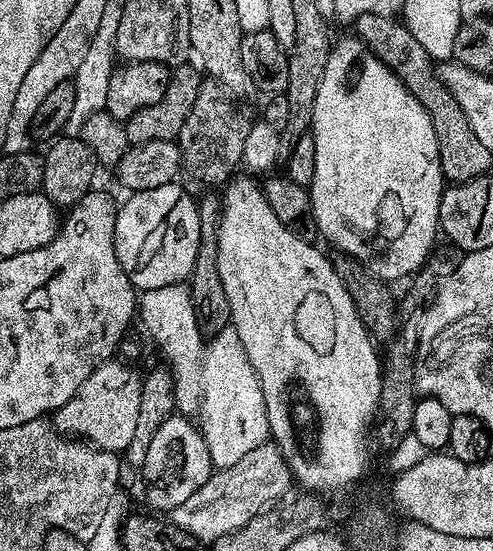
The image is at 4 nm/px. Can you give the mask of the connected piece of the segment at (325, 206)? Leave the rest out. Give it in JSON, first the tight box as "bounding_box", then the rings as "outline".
{"bounding_box":[309,39,445,279],"outline":[[[343,39],[334,44],[328,57],[324,76],[321,77],[320,87],[317,89],[316,104],[313,105],[313,119],[309,134],[315,143],[315,168],[313,181],[309,188],[311,196],[311,212],[319,226],[319,235],[322,238],[332,239],[347,255],[352,255],[359,263],[364,263],[375,275],[383,279],[403,279],[415,274],[427,262],[436,246],[435,234],[440,234],[439,206],[443,201],[445,190],[445,176],[443,174],[443,157],[439,148],[439,137],[435,132],[433,121],[429,113],[421,105],[415,94],[403,84],[403,80],[395,75],[386,62],[369,46],[368,40]]]}

